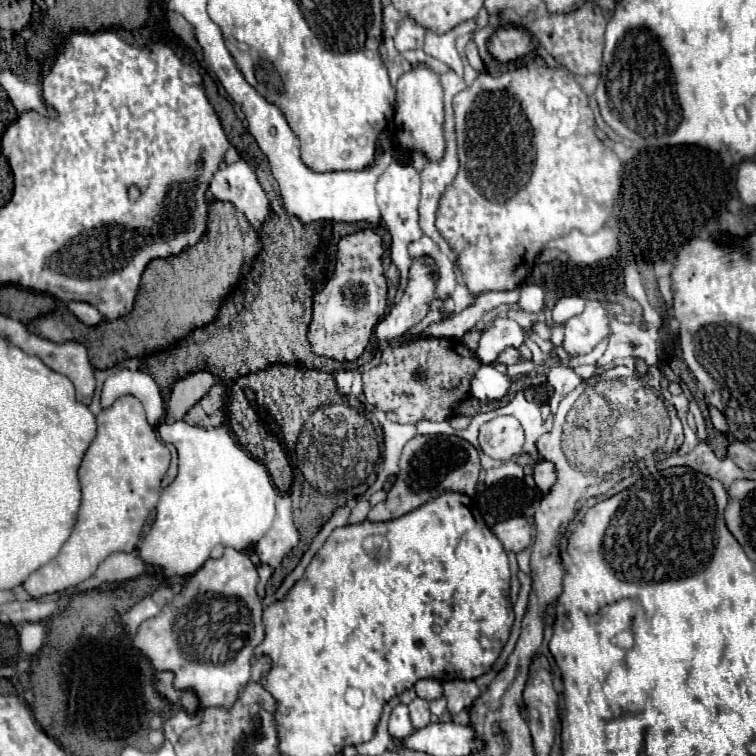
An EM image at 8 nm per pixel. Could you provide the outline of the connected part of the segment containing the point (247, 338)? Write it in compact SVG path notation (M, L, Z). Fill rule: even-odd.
M226 100L226 104L228 104L228 108L216 110L216 114L218 114L224 130L228 132L232 144L236 148L244 148L244 160L248 160L248 164L254 166L254 172L260 178L260 184L270 198L272 216L264 224L264 230L260 230L262 250L256 256L256 262L252 264L250 278L242 280L230 292L230 296L224 300L218 318L212 322L210 336L204 330L196 330L186 340L188 346L184 346L184 340L182 340L182 348L176 348L176 352L162 352L160 366L158 366L158 354L156 354L156 358L150 356L150 360L142 360L140 370L152 374L152 378L156 380L156 384L160 388L172 386L176 380L190 374L190 360L194 358L194 352L190 356L190 350L194 350L194 346L196 346L196 358L192 362L198 364L198 370L208 370L226 384L234 382L236 378L246 376L250 372L264 370L268 364L300 364L300 366L306 364L306 368L318 368L328 374L338 372L340 368L354 370L354 368L358 368L358 362L342 362L340 364L332 358L316 356L310 350L306 330L308 330L308 324L312 322L312 298L320 288L324 288L324 284L332 276L338 240L348 232L354 234L354 232L362 230L362 226L364 228L374 228L374 226L370 226L368 222L360 222L360 224L332 224L332 228L324 228L324 222L318 222L318 224L310 224L310 226L304 224L304 228L302 228L302 222L296 216L288 216L288 212L284 210L280 190L278 190L278 184L270 172L266 156L260 152L260 148L252 136L250 136L250 142L246 142L248 130L242 126L242 122L232 112L234 110L232 104L228 100Z

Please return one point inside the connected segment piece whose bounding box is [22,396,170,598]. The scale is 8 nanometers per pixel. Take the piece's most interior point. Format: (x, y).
(121, 474)

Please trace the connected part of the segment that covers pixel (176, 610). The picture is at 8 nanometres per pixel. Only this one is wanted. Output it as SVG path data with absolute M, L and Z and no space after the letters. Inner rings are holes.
M226 548L224 556L218 560L208 560L204 568L182 586L180 594L162 606L158 616L144 620L132 640L134 646L148 656L156 670L174 672L176 690L192 690L198 696L200 710L210 706L230 708L240 688L244 688L250 680L252 652L264 638L262 602L256 594L256 584L258 572L250 558L234 548Z

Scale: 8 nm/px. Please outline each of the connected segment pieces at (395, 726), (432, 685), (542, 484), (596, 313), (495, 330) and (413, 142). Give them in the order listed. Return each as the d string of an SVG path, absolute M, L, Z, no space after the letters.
M398 704L392 714L390 714L390 720L388 720L388 732L392 738L398 738L400 736L408 736L408 732L412 732L412 722L410 722L410 716L408 716L408 706L406 704Z
M432 678L430 680L418 680L414 684L414 690L424 700L436 700L442 696L442 684L438 680L432 680Z
M546 460L538 462L536 468L534 468L534 482L536 482L538 490L542 494L546 494L552 488L552 484L556 482L556 468L554 468L554 464L546 462Z
M587 300L580 316L570 318L564 326L564 350L570 356L588 354L602 338L610 336L610 318L596 300Z
M496 318L482 332L482 340L476 350L476 356L480 362L492 364L504 348L508 346L518 348L522 342L524 342L524 332L518 326L518 322L510 318Z
M424 64L412 68L400 76L396 84L396 116L394 116L394 138L404 150L422 152L428 160L440 160L444 156L444 102L442 102L442 86L440 78L434 70Z

